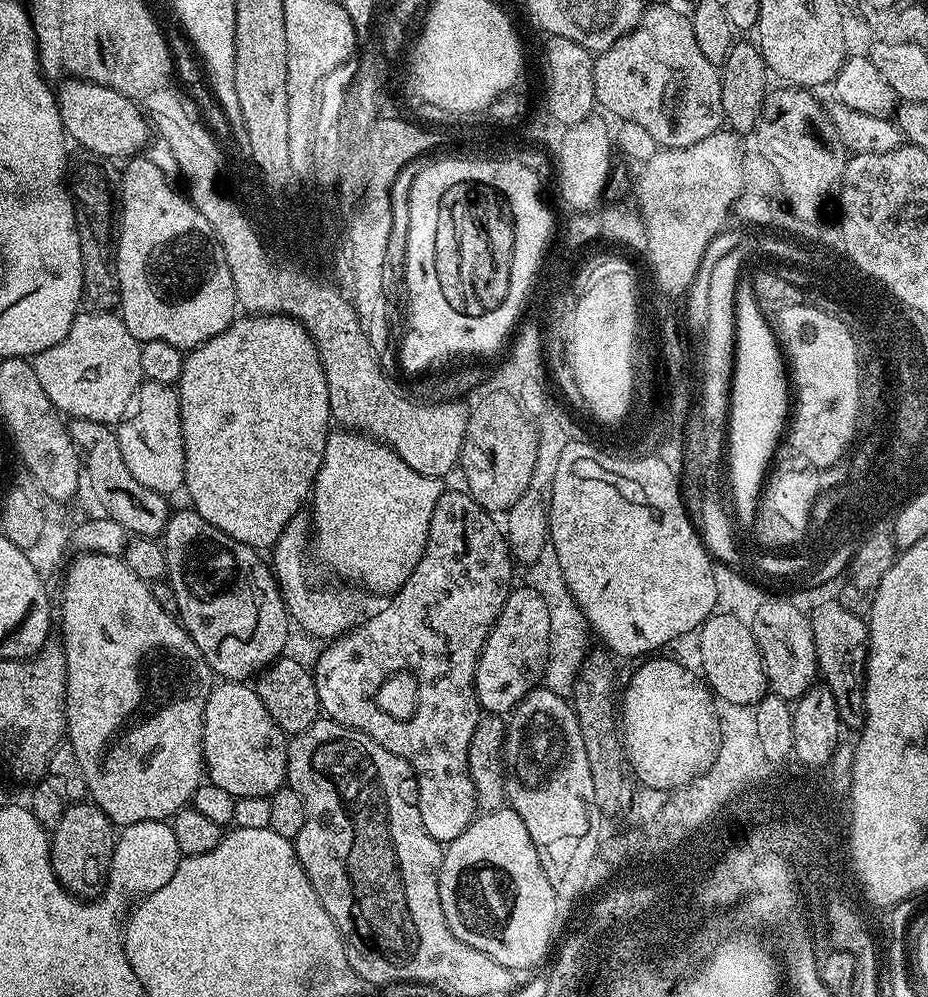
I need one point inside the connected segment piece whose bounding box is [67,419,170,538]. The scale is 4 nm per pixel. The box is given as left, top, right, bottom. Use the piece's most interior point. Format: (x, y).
(142, 512)

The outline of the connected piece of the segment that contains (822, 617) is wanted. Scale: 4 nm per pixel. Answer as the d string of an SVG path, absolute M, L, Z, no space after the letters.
M824 607L816 612L817 648L816 667L823 683L834 694L834 702L838 704L840 723L845 729L859 729L864 722L864 694L862 676L859 671L852 672L852 663L867 655L868 643L863 641L863 629L860 622L839 612L839 608Z

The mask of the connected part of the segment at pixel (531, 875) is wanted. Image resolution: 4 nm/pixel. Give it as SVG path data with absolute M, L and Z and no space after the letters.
M512 807L477 815L470 827L447 844L438 878L438 894L442 898L442 914L446 914L450 930L454 930L454 938L460 938L466 946L490 954L494 962L517 970L532 968L547 958L552 931L556 928L558 897L542 870L542 862L538 862L538 850L534 850L534 842L530 842L526 822L518 818Z

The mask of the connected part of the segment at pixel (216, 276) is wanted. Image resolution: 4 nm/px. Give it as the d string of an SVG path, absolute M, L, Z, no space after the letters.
M135 155L123 165L122 179L120 180L120 191L118 193L118 235L114 240L114 263L116 266L116 283L118 285L118 315L123 320L126 330L138 341L161 340L170 342L170 346L181 350L191 350L200 344L206 343L210 338L217 336L226 330L237 319L238 305L236 303L236 291L234 290L234 278L230 274L230 266L226 266L224 251L216 243L216 236L212 233L210 222L202 218L202 214L192 205L183 191L175 192L168 185L164 172L152 160L147 160L147 155Z

